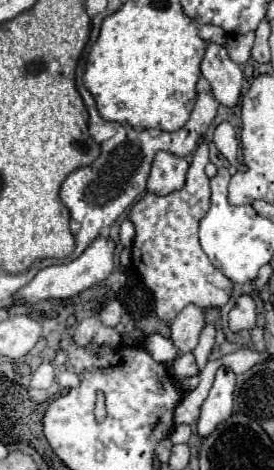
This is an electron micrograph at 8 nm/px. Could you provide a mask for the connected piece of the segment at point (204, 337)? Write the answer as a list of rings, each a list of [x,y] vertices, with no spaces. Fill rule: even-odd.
[[[209,323],[209,325],[201,331],[199,343],[197,343],[197,347],[193,349],[193,355],[195,355],[195,359],[197,359],[199,369],[203,369],[203,367],[207,365],[207,361],[209,361],[209,355],[211,355],[213,347],[215,347],[215,335],[217,335],[215,323]]]

